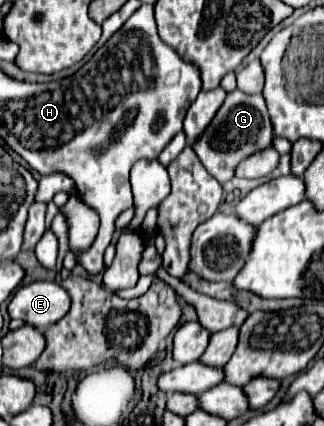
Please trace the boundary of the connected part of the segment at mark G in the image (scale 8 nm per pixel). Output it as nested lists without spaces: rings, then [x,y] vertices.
[[[234,90],[226,96],[222,108],[218,110],[214,122],[208,126],[206,134],[194,142],[194,150],[198,158],[202,160],[204,168],[220,182],[228,182],[234,176],[234,170],[238,162],[260,148],[268,148],[272,142],[272,124],[266,110],[266,100],[262,94],[244,94],[240,90]]]

